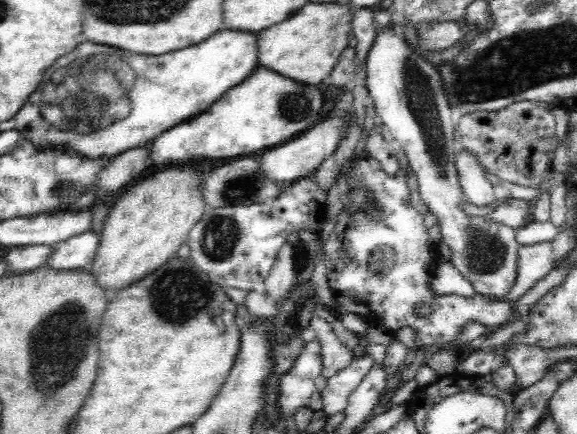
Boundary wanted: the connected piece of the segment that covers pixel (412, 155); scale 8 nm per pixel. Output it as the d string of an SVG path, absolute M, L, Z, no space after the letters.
M378 26L375 27L377 27L377 38L367 56L366 88L375 106L377 120L384 125L388 137L405 152L407 170L411 170L417 178L419 202L435 216L441 233L440 242L443 242L451 252L448 262L451 262L451 266L463 276L463 280L467 280L473 286L476 294L502 297L510 289L516 277L516 260L520 246L517 244L514 229L497 221L490 222L485 215L473 216L465 213L463 204L469 202L459 183L456 167L456 152L459 149L454 137L456 126L451 121L451 109L445 100L436 68L411 51L393 27L391 30L388 28L378 30Z

